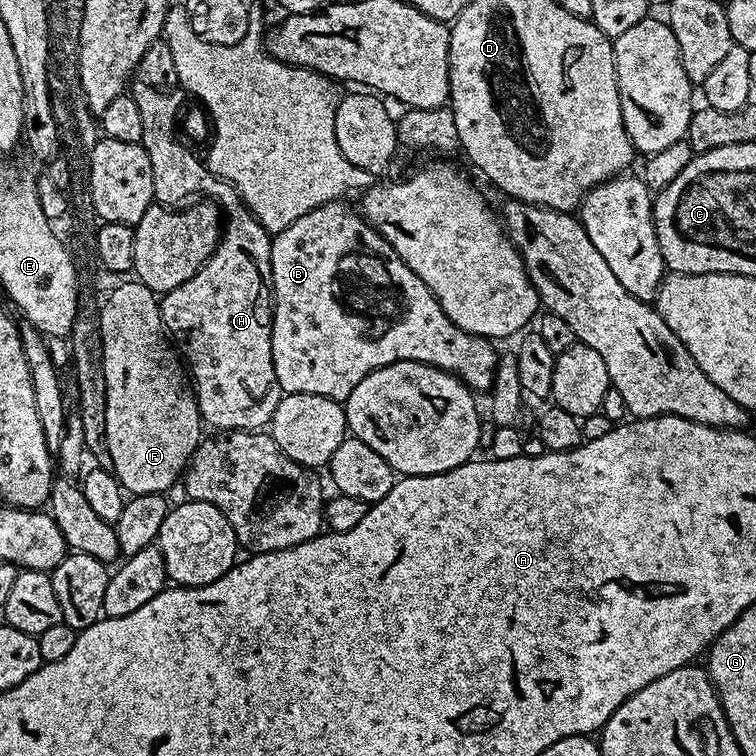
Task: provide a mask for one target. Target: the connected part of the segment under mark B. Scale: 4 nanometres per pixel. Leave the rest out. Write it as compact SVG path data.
M340 198L329 199L327 204L310 210L310 214L302 214L302 218L298 218L298 222L286 226L286 230L272 236L272 253L270 254L272 295L274 297L272 357L274 358L274 374L280 383L281 393L314 394L343 402L354 390L354 386L358 386L358 382L362 382L362 378L366 378L374 370L386 367L387 364L403 360L422 362L440 368L443 372L450 372L453 376L459 376L473 393L481 394L480 392L486 391L487 388L489 391L497 380L498 351L496 352L495 346L492 345L495 343L491 339L475 336L459 328L442 310L442 306L436 301L436 296L428 289L426 282L422 282L422 278L418 278L418 274L414 274L414 270L410 270L410 266L406 266L406 262L402 262L400 255L390 246L390 242L386 242L386 238L382 238L382 234L376 231L357 209L355 212L350 205L343 204L342 201L343 199Z

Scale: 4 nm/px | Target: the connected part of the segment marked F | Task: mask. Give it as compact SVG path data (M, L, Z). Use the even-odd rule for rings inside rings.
M132 278L130 282L124 282L118 285L107 298L103 301L99 309L99 327L100 335L103 342L103 370L107 382L106 390L106 432L109 454L112 456L113 475L119 481L122 488L131 495L140 495L142 493L158 493L169 491L169 487L176 481L179 481L181 474L185 471L187 463L191 459L193 453L196 452L197 446L203 437L204 430L203 417L200 415L200 408L197 406L195 395L188 383L188 378L177 354L173 348L171 341L168 339L163 320L161 318L161 310L159 297L144 283Z

